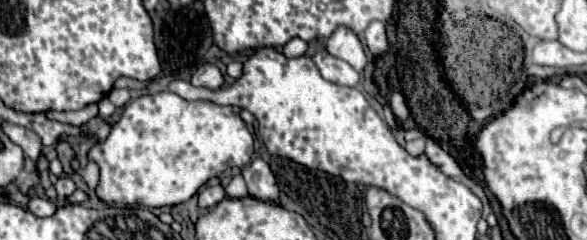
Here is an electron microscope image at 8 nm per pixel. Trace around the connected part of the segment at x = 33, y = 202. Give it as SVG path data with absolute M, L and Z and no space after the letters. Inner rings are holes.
M38 197L30 199L28 209L30 209L36 217L50 217L50 215L56 213L56 205L54 205L52 201L48 201L48 199L38 199Z

